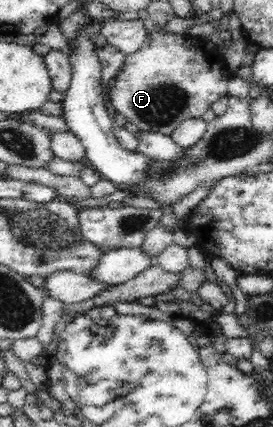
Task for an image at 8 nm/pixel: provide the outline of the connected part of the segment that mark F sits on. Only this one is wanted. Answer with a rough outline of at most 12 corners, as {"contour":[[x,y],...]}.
{"contour":[[156,29],[107,83],[117,113],[170,136],[226,96],[222,54]]}

